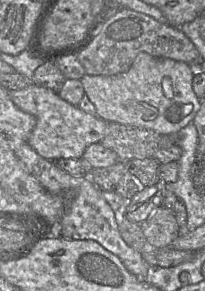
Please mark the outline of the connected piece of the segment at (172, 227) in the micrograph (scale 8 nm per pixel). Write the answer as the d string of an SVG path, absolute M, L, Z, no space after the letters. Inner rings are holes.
M163 206L141 223L149 247L167 248L181 234L175 212Z

